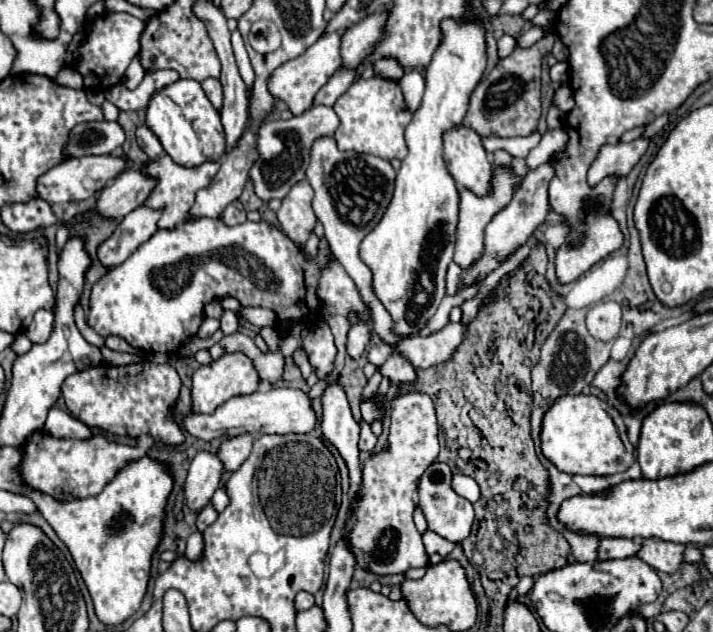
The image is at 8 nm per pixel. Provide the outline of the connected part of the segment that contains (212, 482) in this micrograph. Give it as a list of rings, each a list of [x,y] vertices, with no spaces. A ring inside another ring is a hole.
[[[199,451],[195,455],[185,481],[185,497],[189,509],[199,511],[203,509],[203,505],[209,503],[215,489],[219,487],[223,471],[225,467],[223,461],[217,457],[217,453]]]

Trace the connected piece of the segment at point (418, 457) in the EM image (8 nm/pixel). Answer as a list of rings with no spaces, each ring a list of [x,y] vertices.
[[[401,393],[389,409],[389,449],[373,453],[363,461],[363,497],[351,505],[355,511],[349,519],[349,541],[357,563],[377,575],[405,573],[413,567],[427,565],[421,533],[413,523],[413,509],[419,503],[417,479],[439,453],[435,407],[425,393]]]

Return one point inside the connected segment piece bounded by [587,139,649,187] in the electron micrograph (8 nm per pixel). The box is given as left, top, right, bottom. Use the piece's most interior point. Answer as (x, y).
(617, 160)

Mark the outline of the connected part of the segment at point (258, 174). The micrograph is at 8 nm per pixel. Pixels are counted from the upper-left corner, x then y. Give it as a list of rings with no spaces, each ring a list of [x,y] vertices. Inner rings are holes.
[[[311,105],[305,113],[291,117],[289,121],[283,119],[269,119],[259,129],[259,161],[251,167],[251,179],[255,183],[255,193],[263,201],[269,199],[283,199],[291,187],[305,179],[305,171],[309,165],[311,147],[319,137],[331,137],[339,127],[339,117],[335,115],[333,107],[325,105]]]

